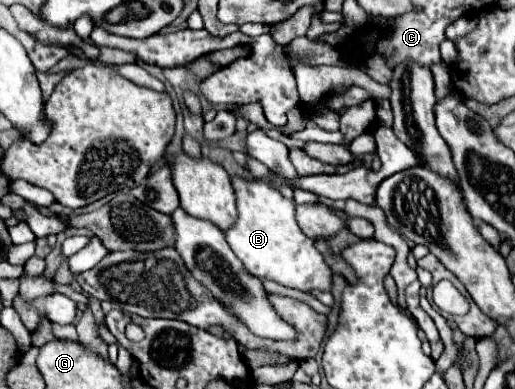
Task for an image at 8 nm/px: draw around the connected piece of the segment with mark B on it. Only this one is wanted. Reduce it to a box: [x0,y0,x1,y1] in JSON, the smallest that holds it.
[225,176,331,290]

